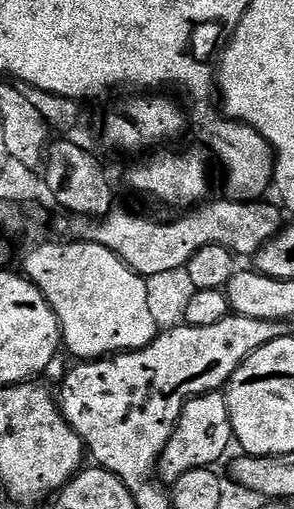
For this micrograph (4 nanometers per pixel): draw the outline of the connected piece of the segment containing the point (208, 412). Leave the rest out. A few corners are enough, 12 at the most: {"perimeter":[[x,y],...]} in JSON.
{"perimeter":[[203,393],[181,411],[159,457],[173,483],[233,445],[227,398]]}

